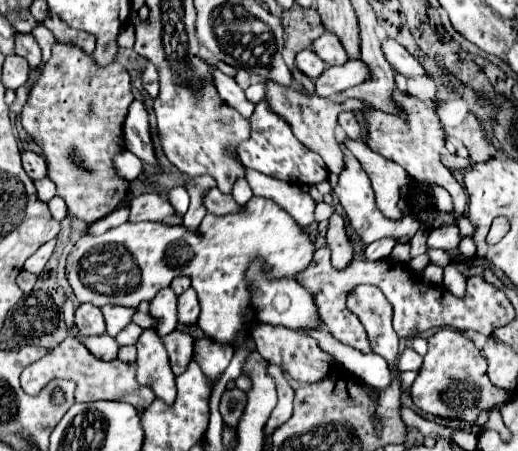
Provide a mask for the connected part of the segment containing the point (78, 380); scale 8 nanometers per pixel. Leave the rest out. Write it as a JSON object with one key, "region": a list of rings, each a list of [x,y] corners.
{"region":[[[67,336],[59,346],[47,350],[47,354],[33,362],[31,366],[27,366],[21,374],[21,388],[31,394],[37,396],[53,378],[65,378],[75,382],[75,402],[95,402],[95,400],[117,400],[117,402],[127,402],[131,406],[137,408],[137,412],[143,412],[153,400],[155,394],[149,388],[141,388],[135,380],[135,366],[133,364],[125,364],[121,360],[97,360],[95,356],[91,356],[91,352],[87,352],[85,344],[75,338],[75,336]]]}

